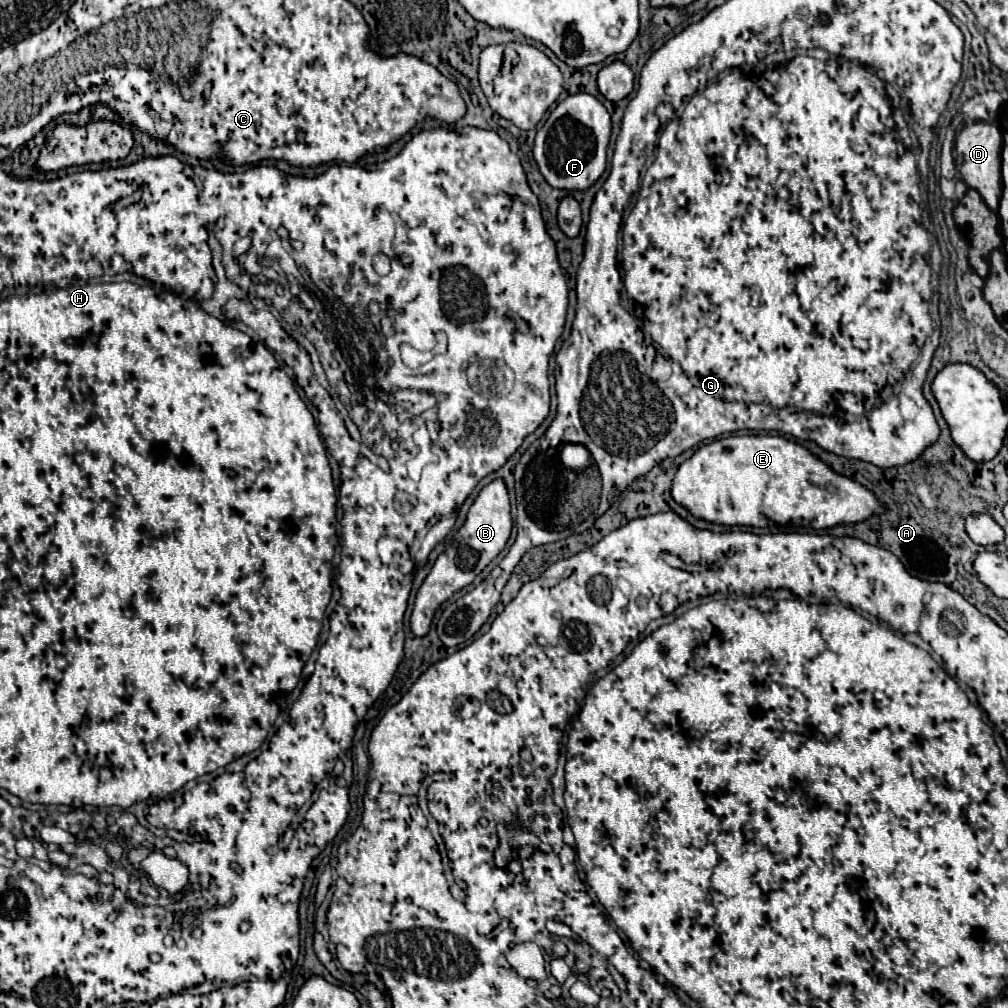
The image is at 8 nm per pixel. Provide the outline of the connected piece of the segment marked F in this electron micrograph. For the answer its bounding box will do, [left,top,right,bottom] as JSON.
[533,93,611,191]

